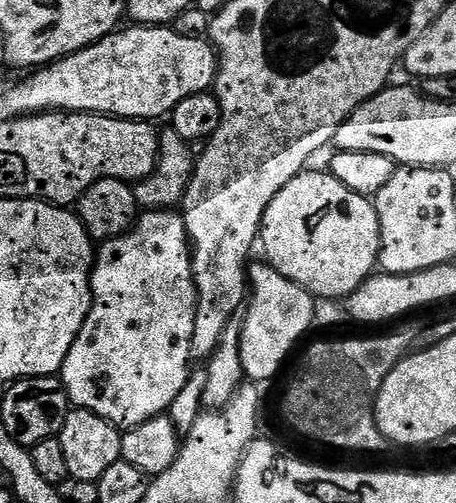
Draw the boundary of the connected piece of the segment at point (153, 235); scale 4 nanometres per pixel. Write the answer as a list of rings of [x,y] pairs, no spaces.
[[[168,209],[141,212],[127,233],[111,237],[95,250],[92,309],[58,374],[69,402],[77,409],[102,415],[102,419],[124,431],[167,414],[190,374],[190,339],[194,335],[195,314],[192,250],[183,216]]]

